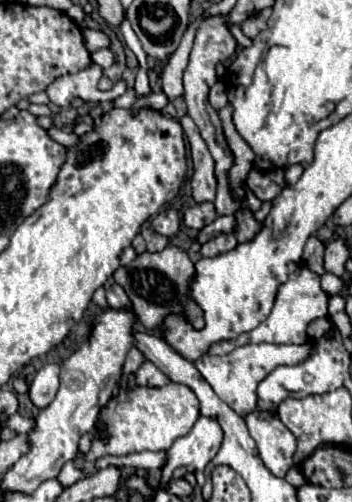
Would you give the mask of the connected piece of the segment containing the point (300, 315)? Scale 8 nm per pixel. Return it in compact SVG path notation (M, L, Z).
M298 268L294 274L290 274L294 278L290 278L288 282L284 282L278 288L276 294L276 302L274 308L270 312L270 316L252 332L243 333L240 339L222 341L215 344L215 355L223 356L234 350L238 342L241 344L245 341L245 345L250 342L274 342L274 344L306 344L308 342L308 334L306 328L312 320L328 316L328 294L320 288L320 276L310 272L308 268Z

